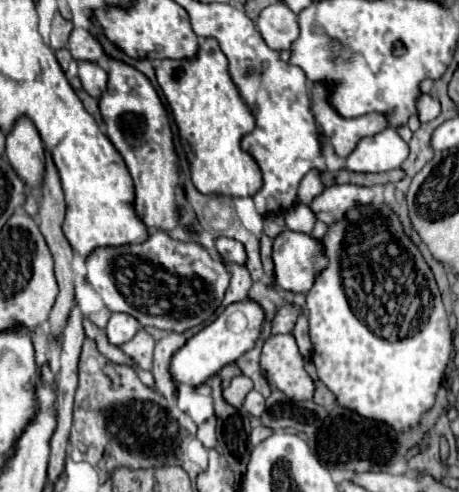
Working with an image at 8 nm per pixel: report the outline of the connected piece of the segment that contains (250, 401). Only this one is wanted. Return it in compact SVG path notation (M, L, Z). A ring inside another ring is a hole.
M251 392L249 398L247 398L247 402L245 402L245 408L247 408L247 412L251 416L259 418L263 414L263 410L265 410L265 398L259 392Z

